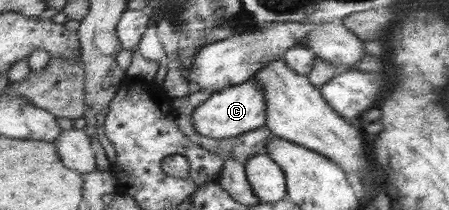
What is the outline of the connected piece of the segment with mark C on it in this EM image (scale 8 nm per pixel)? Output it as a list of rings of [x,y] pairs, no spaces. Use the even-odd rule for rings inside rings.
[[[253,79],[238,86],[213,92],[207,101],[197,106],[192,113],[192,125],[194,130],[211,139],[238,138],[248,131],[263,128],[268,121],[266,110],[266,95],[263,95],[262,87]]]

